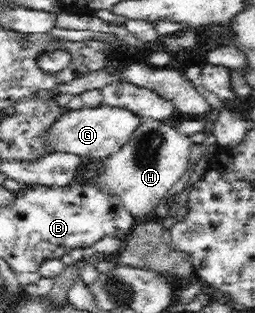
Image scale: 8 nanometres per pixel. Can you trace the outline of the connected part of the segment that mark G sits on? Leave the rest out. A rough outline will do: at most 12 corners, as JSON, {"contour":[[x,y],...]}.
{"contour":[[120,107],[67,109],[40,136],[45,154],[102,162],[141,118]]}

